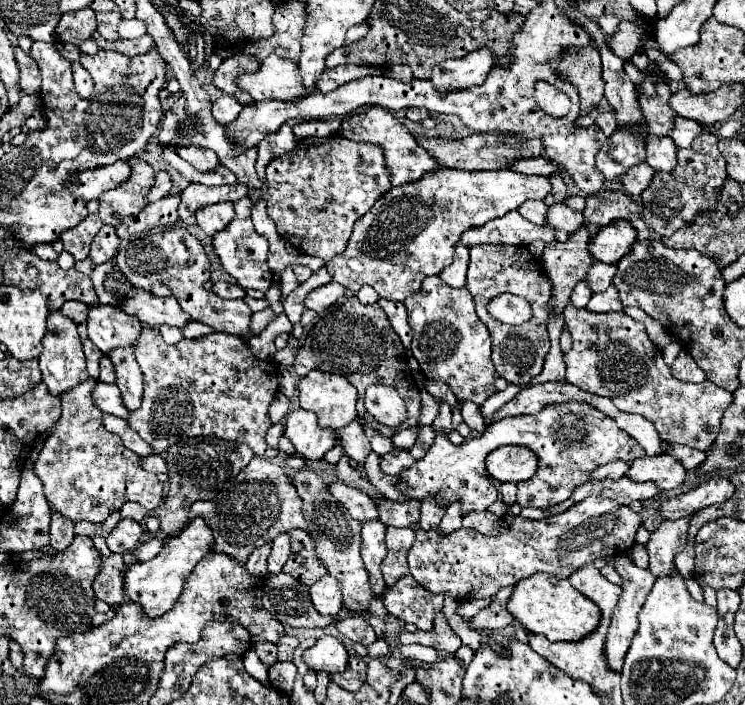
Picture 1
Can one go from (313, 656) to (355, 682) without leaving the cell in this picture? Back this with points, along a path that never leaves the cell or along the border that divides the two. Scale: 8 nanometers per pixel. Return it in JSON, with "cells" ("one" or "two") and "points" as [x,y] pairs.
{"cells":"two","points":[[331,675],[338,672],[342,673],[343,671],[345,671],[345,669],[347,669],[350,655]]}

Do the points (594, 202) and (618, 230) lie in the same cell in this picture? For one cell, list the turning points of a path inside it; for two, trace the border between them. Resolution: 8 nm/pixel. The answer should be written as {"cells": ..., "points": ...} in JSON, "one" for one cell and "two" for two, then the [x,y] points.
{"cells":"two","points":[[591,236],[596,235],[603,227],[606,227],[613,221],[619,219],[629,221]]}

